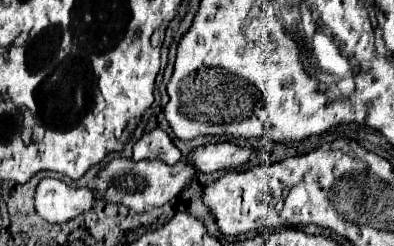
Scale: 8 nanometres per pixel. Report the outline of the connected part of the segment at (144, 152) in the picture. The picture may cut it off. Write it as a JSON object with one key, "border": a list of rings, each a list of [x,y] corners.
{"border":[[[156,128],[150,134],[144,134],[136,144],[134,144],[134,160],[144,160],[144,158],[158,158],[164,160],[166,164],[176,164],[176,160],[182,158],[180,150],[174,146],[172,138],[168,132]]]}

